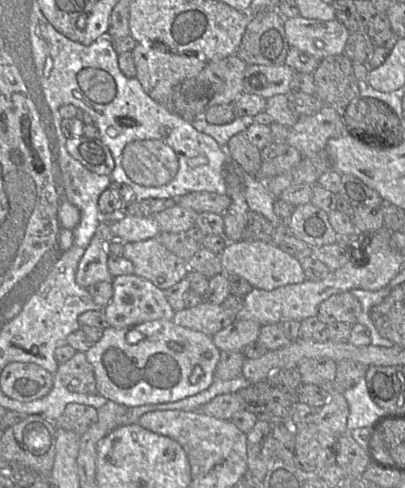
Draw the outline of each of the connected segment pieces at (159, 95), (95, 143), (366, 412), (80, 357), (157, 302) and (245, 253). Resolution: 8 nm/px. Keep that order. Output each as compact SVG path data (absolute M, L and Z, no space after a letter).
M163 43L136 44L132 50L136 67L136 79L143 90L156 102L167 109L173 110L173 91L180 82L198 75L205 67L206 61L202 55L175 54Z
M84 135L67 138L66 149L73 158L99 175L110 175L115 167L109 148L99 138Z
M365 377L343 392L348 407L349 415L347 418L347 431L356 428L369 427L373 421L385 411L375 404L369 396Z
M85 352L75 355L63 364L59 364L55 374L71 392L80 394L97 394L94 368L87 360Z
M136 274L118 275L112 280L113 296L103 308L109 326L125 328L153 320L173 320L175 311L165 296L165 290Z
M245 239L238 242L229 242L219 257L225 274L237 274L246 279L255 289L271 291L282 286L302 283L306 280L301 262L273 245L272 242Z

